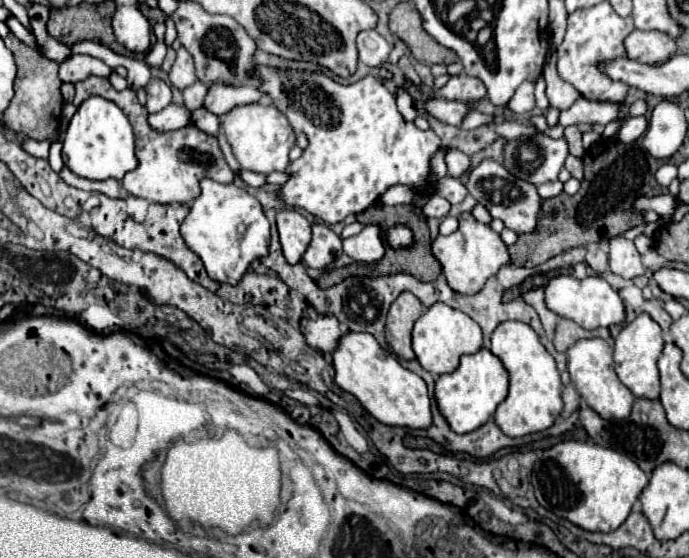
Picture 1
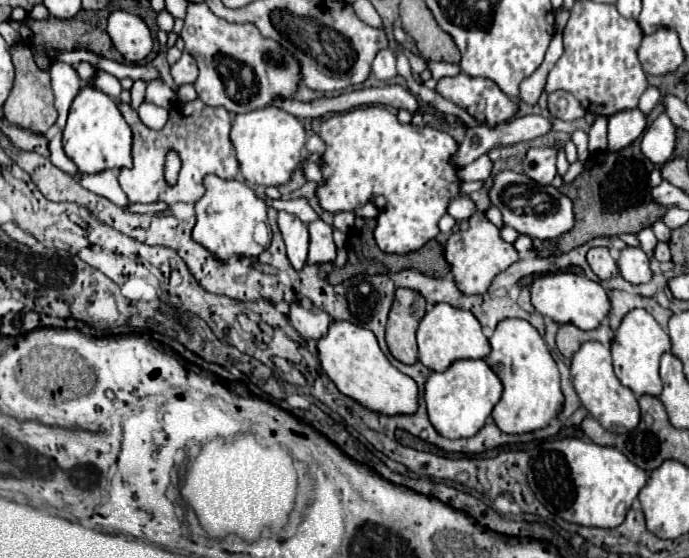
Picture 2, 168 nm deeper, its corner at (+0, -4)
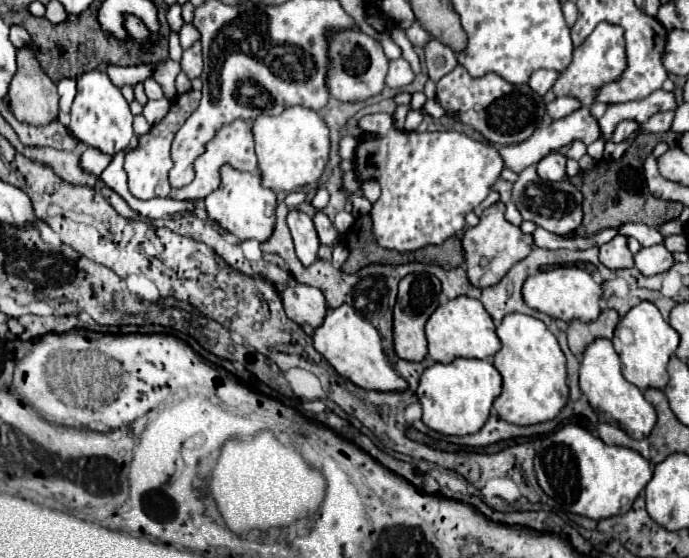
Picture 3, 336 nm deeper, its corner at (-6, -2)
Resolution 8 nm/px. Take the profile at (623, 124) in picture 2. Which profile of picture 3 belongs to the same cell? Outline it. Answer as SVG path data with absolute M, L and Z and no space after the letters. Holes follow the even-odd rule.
M623 120L617 128L615 128L615 132L613 132L613 138L611 138L611 142L615 142L615 144L619 144L619 142L623 142L623 140L627 140L635 130L639 128L639 122L635 122L635 120Z

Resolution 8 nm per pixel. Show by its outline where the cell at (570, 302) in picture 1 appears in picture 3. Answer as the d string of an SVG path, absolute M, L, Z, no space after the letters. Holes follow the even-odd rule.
M559 266L551 270L537 272L535 276L527 278L523 284L523 298L525 304L551 316L557 320L581 320L581 322L593 322L601 314L601 298L603 298L603 288L597 284L585 270L577 266Z

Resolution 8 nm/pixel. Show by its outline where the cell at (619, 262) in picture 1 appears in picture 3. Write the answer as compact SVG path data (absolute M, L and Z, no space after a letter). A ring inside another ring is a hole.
M663 244L641 248L633 258L635 258L635 268L643 276L655 276L655 274L667 272L673 266L673 256L671 252L667 252Z

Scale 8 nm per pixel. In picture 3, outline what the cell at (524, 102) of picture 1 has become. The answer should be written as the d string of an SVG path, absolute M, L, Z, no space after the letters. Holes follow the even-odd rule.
M537 70L537 72L531 74L531 78L529 78L527 84L529 84L529 88L533 92L537 92L539 96L543 96L547 90L553 88L553 84L557 82L557 76L559 76L557 70Z

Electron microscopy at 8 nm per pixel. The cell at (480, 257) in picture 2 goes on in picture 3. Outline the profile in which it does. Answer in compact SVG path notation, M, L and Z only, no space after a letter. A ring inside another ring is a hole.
M497 202L489 206L483 216L479 218L479 224L475 228L467 228L463 236L463 252L465 252L465 266L469 282L477 288L487 288L497 284L513 264L521 262L525 256L529 256L533 248L533 238L523 234L517 226L509 224L503 218L505 204Z

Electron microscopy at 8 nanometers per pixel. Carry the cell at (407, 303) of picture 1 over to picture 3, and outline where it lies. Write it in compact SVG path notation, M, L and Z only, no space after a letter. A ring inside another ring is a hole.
M409 274L399 282L399 298L395 304L395 322L393 322L393 342L395 342L395 352L403 360L411 362L421 362L427 354L427 338L423 332L423 326L427 318L435 312L439 306L437 294L441 290L441 284L435 276L431 274Z

